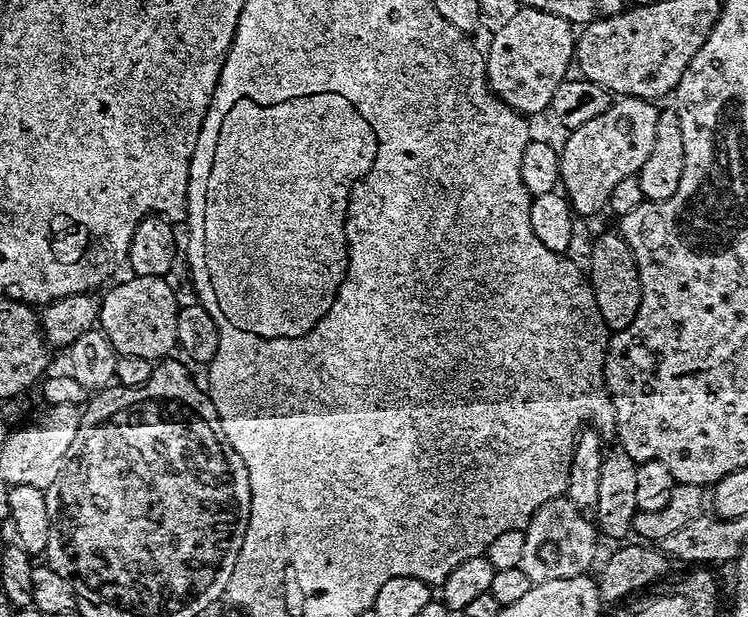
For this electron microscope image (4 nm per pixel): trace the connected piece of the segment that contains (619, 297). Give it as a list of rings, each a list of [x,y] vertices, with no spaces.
[[[615,231],[604,232],[592,244],[592,253],[586,264],[586,279],[592,285],[592,298],[596,303],[596,312],[605,329],[620,332],[634,322],[640,305],[640,280],[632,251]]]

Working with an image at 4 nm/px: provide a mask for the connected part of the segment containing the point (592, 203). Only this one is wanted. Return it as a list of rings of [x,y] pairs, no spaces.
[[[633,96],[617,99],[598,118],[573,129],[560,150],[560,181],[565,197],[577,215],[592,216],[608,207],[610,190],[622,178],[639,173],[642,162],[650,158],[661,109],[653,101]]]

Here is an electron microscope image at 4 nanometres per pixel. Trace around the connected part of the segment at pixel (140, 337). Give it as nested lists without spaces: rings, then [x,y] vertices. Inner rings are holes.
[[[132,276],[127,279],[121,284],[113,283],[107,289],[109,292],[103,293],[99,331],[104,333],[105,338],[111,342],[112,349],[121,357],[133,356],[151,362],[163,361],[171,353],[168,351],[176,348],[176,296],[165,277]]]

